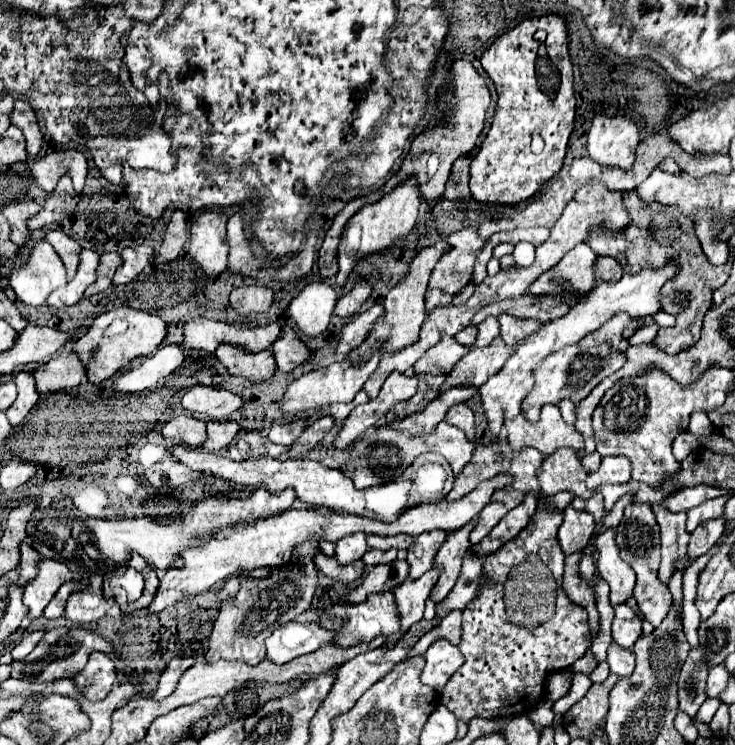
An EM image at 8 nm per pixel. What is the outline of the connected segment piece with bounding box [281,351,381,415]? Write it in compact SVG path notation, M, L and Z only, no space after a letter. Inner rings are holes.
M375 351L371 355L369 361L363 361L363 363L355 363L345 357L343 361L339 363L333 363L329 367L323 367L323 369L315 369L311 373L305 373L301 375L299 379L295 379L285 395L283 395L283 401L281 401L281 413L283 415L297 415L301 411L319 411L323 407L329 407L333 403L351 403L353 397L357 395L357 391L363 389L365 381L371 377L371 373L377 369L377 363L379 363L379 357L381 357L381 351Z

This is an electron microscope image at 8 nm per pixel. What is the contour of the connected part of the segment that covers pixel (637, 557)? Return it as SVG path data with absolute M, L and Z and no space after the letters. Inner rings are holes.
M631 503L629 507L625 507L625 515L621 519L621 525L617 527L615 541L619 545L619 557L627 565L631 565L631 569L637 575L637 585L635 585L635 591L633 591L637 607L643 611L645 619L653 627L659 627L659 623L667 617L667 613L673 605L673 599L671 599L671 593L669 593L667 585L663 585L663 581L659 581L659 577L657 577L657 569L659 569L659 563L661 563L659 525L655 521L655 513L653 513L649 503Z

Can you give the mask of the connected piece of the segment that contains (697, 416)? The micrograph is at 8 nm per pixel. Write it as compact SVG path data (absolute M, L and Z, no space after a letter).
M695 411L695 413L691 415L691 423L689 423L687 431L689 431L691 435L695 435L695 437L703 437L703 435L713 433L713 425L711 425L711 421L709 421L709 417L707 417L705 413Z

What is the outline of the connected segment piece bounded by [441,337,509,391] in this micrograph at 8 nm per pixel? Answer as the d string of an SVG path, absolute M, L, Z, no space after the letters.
M497 337L485 349L473 347L469 351L469 355L465 355L455 365L455 369L447 375L441 391L447 391L447 389L457 387L457 385L477 385L477 387L481 387L491 375L495 375L501 369L507 355L509 355L509 347L503 343L501 337Z

